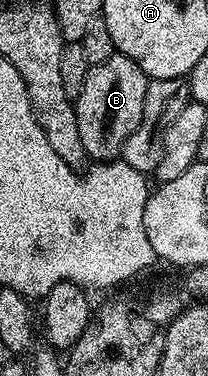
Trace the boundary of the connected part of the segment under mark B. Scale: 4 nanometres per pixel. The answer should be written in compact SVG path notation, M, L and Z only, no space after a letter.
M119 53L106 61L89 66L88 76L82 85L82 93L75 96L74 106L78 117L78 133L82 136L84 154L92 161L112 161L123 152L126 141L142 121L142 107L146 105L146 89L149 78L130 57Z

